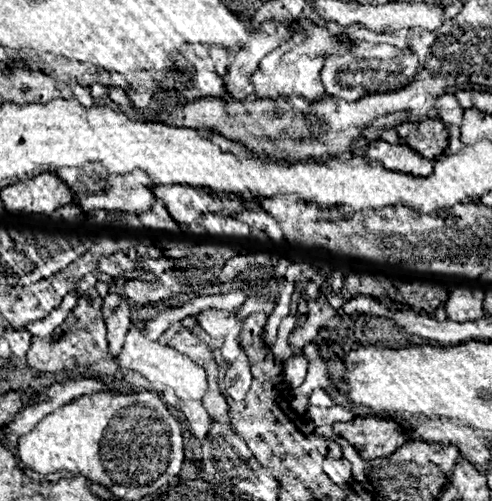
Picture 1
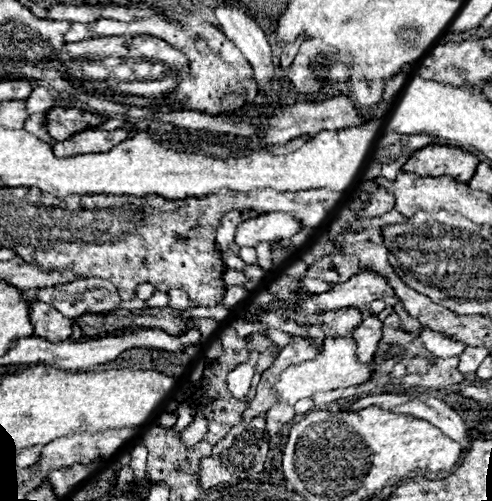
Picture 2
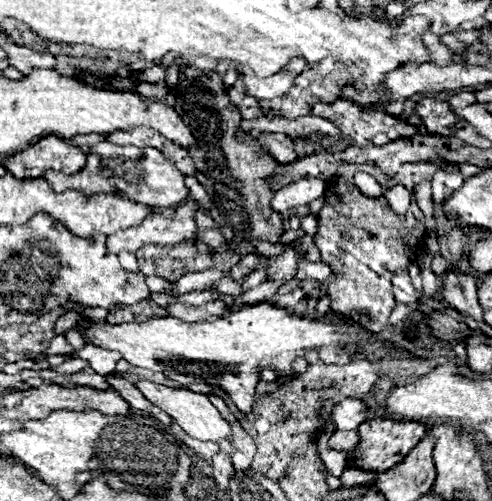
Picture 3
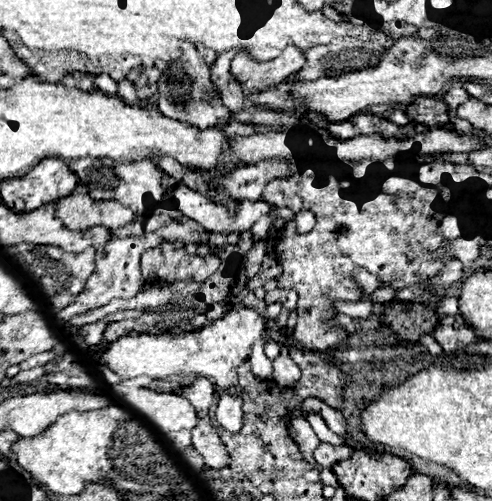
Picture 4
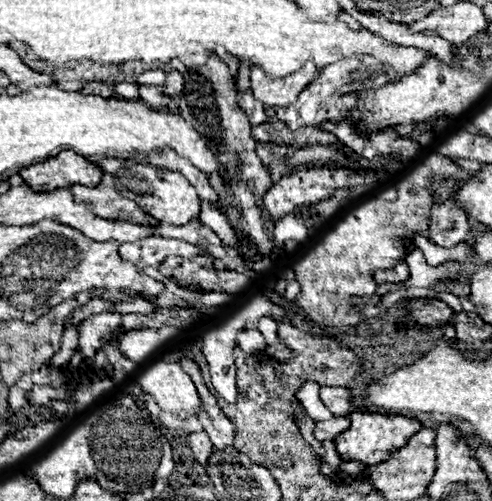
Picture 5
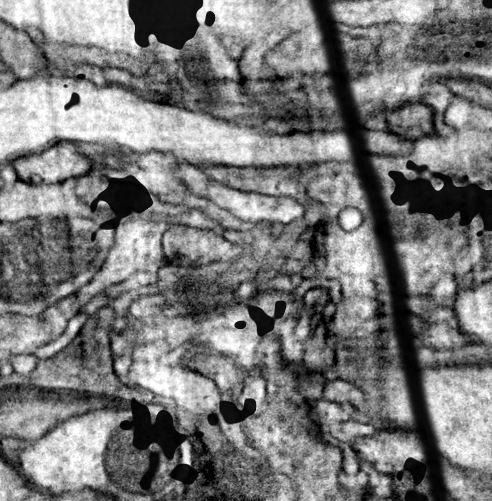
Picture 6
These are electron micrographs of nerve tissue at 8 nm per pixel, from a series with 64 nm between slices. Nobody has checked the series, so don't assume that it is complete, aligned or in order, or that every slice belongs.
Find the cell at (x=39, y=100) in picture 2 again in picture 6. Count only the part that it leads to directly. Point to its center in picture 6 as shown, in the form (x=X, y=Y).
(x=438, y=96)

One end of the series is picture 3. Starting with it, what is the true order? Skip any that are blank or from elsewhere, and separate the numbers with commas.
3, 5, 4, 6, 1, 2

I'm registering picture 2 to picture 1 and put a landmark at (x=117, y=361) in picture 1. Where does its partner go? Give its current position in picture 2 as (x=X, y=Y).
(x=360, y=380)

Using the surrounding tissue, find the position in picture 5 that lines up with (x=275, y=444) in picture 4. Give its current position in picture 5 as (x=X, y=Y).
(x=269, y=421)

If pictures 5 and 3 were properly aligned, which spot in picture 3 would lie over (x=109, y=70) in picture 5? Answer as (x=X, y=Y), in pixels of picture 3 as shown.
(x=104, y=59)

